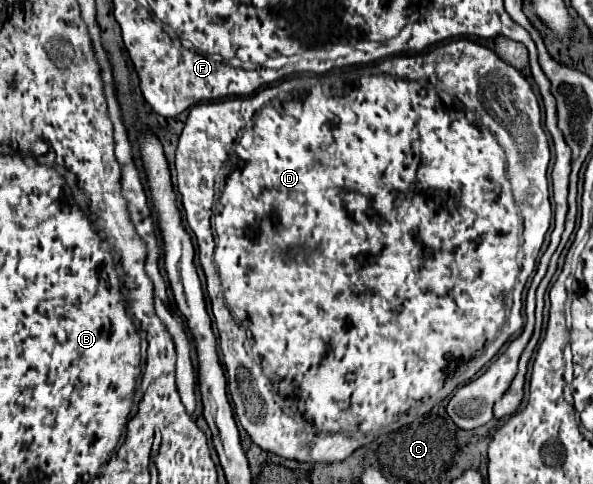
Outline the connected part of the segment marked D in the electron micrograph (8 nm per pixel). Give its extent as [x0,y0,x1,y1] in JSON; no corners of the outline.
[176,38,553,464]

